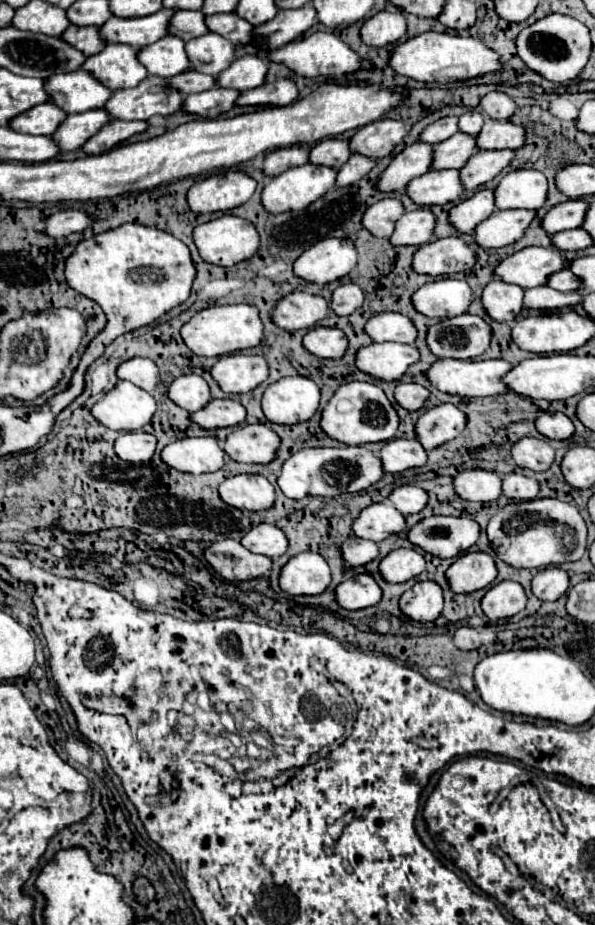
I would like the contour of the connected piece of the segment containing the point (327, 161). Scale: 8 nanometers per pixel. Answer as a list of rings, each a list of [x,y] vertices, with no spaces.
[[[323,139],[311,147],[311,163],[325,167],[341,167],[351,157],[351,147],[347,139]]]

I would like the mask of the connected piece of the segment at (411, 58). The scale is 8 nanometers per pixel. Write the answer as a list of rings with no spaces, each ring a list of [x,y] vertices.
[[[427,31],[407,39],[405,43],[399,43],[389,57],[389,65],[399,75],[411,77],[415,81],[449,83],[449,81],[465,81],[491,71],[499,71],[499,55],[495,55],[495,51],[487,51],[487,47],[479,43],[479,39]]]

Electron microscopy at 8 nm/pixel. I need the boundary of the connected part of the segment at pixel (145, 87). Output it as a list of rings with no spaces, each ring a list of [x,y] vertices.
[[[151,77],[131,89],[113,91],[111,99],[105,103],[103,109],[113,119],[123,121],[147,121],[153,115],[173,115],[181,109],[183,95],[175,91],[167,79]]]

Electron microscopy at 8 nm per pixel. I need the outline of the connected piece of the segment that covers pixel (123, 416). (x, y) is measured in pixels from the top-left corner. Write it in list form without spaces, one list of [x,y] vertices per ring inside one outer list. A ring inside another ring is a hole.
[[[119,381],[117,387],[111,389],[109,393],[105,393],[105,397],[101,401],[97,401],[91,409],[91,413],[95,415],[97,421],[101,421],[103,425],[107,425],[109,429],[115,429],[115,431],[137,431],[151,421],[155,411],[157,411],[157,403],[155,403],[153,395],[127,381]]]

